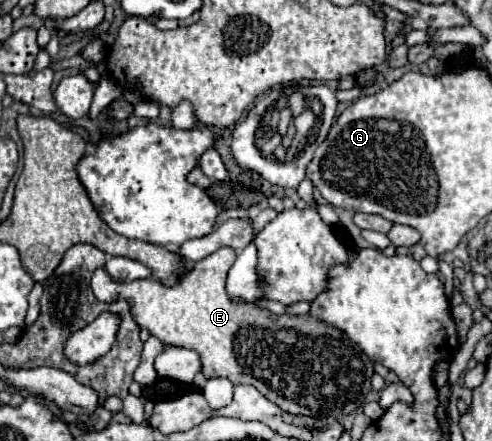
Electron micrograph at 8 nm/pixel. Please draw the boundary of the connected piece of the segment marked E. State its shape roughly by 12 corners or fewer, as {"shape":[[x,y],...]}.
{"shape":[[235,250],[177,284],[117,282],[167,346],[207,378],[255,386],[283,412],[341,418],[373,362],[339,328],[231,298]]}

